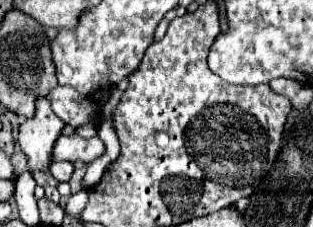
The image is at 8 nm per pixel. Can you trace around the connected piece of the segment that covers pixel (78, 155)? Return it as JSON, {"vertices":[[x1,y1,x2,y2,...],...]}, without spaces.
{"vertices":[[61,135,57,139,57,147,55,147,55,153,53,153,53,159,55,161,81,161,81,163,91,163,99,157,105,155,105,145,103,141,95,135,91,139,81,139,77,135]]}

